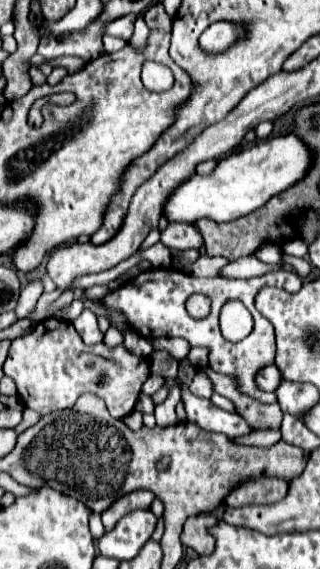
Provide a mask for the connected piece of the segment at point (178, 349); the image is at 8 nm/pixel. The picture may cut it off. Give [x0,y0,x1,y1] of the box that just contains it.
[146,336,190,358]

